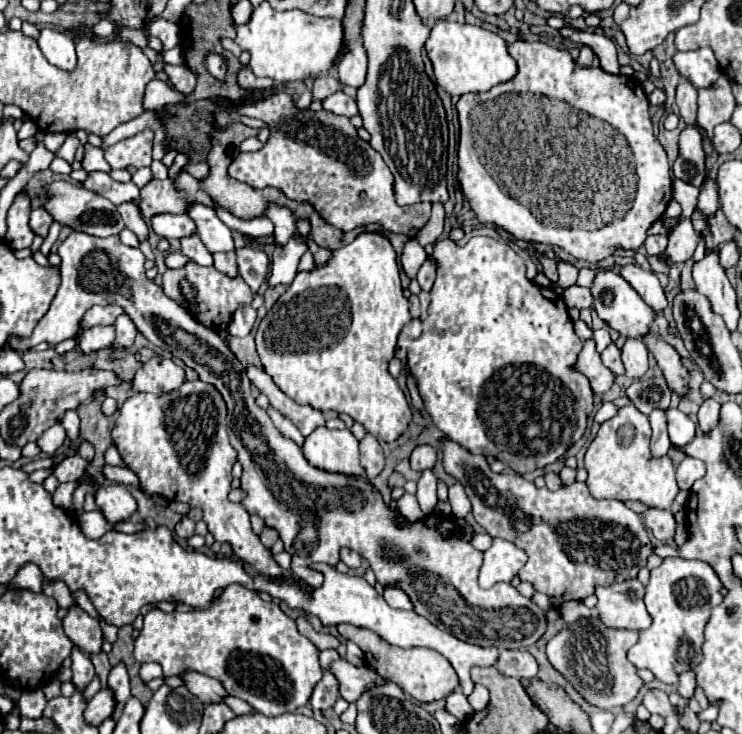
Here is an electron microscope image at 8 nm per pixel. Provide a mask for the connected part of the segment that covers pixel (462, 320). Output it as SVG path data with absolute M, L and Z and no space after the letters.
M475 236L465 246L437 240L433 256L439 268L431 288L429 316L423 320L423 334L407 352L407 366L417 380L425 410L453 442L473 454L499 458L517 474L555 462L583 436L587 414L593 410L587 378L571 370L583 340L573 332L563 298L551 288L529 282L523 258L507 242L491 236Z

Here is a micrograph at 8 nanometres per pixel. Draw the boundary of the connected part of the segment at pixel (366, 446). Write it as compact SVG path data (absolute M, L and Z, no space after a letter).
M367 434L359 444L359 452L361 452L361 466L365 468L367 478L373 480L375 476L381 474L383 464L385 464L385 456L383 456L383 450L381 450L377 438Z

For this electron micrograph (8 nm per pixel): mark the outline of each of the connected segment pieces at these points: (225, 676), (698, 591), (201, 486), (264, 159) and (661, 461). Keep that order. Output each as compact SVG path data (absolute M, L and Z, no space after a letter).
M243 584L227 586L205 610L151 610L135 640L133 656L137 662L159 662L163 676L179 676L185 668L207 674L219 680L227 694L243 698L265 716L279 716L305 706L323 676L319 650L299 634L295 620L277 604L263 602L257 592Z
M663 558L661 566L651 570L647 584L645 606L653 624L639 632L639 640L629 650L629 662L637 668L647 668L655 674L657 680L665 684L677 684L679 676L687 670L693 670L699 664L703 628L711 616L711 608L721 604L721 580L715 570L701 560L685 558Z
M195 380L195 382L185 382L181 388L167 394L133 394L121 406L119 418L115 420L115 428L111 434L123 462L127 464L129 470L137 474L143 494L149 494L149 496L159 494L169 502L177 500L189 506L199 506L203 510L203 520L217 542L229 542L235 556L249 562L259 574L271 580L291 580L293 572L281 568L275 562L271 550L259 542L257 534L253 534L247 510L241 504L235 504L235 502L231 504L227 498L231 490L231 480L233 480L231 468L237 460L237 452L229 444L225 414L227 414L227 408L221 394L211 384Z
M277 92L261 102L235 108L239 114L267 122L271 126L271 138L263 150L239 154L231 162L229 174L253 188L273 186L291 200L309 202L325 222L343 232L379 224L393 234L417 236L431 216L431 204L399 206L391 190L391 170L381 154L357 136L347 116L337 116L327 110L297 110L289 98L287 92Z
M623 406L619 412L599 426L597 436L585 452L585 470L589 472L587 488L595 498L639 500L649 508L669 508L679 488L675 482L675 466L667 456L651 458L649 454L651 426L645 414L635 406Z

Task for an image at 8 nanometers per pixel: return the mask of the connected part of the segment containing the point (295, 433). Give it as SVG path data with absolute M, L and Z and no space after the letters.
M267 408L267 414L269 414L269 418L273 420L273 424L279 428L279 432L281 432L283 436L291 438L291 440L297 442L299 446L303 444L303 434L297 430L297 426L295 426L291 420L287 420L285 416L281 416L275 408Z

